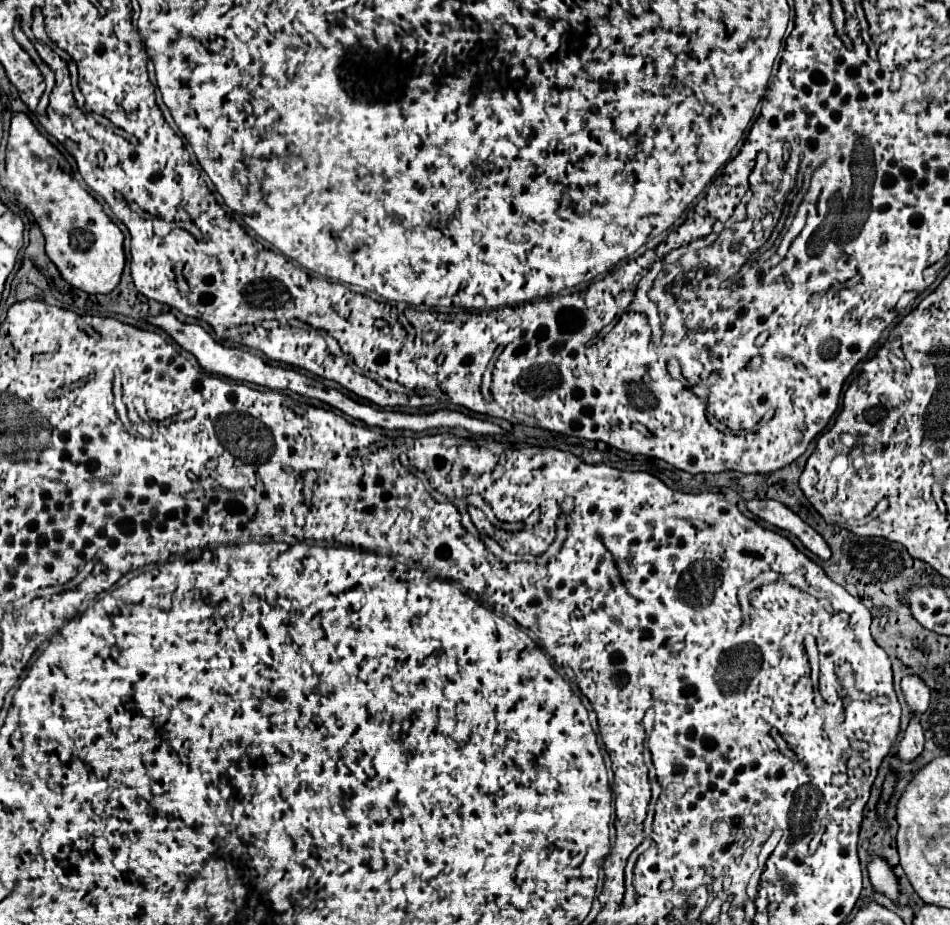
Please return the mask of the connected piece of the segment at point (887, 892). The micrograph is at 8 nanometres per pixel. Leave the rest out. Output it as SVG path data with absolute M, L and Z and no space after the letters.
M878 854L872 856L872 860L868 864L868 874L870 874L870 882L876 892L884 894L890 900L898 900L898 896L900 896L898 878L892 872L892 868L884 856L878 856Z

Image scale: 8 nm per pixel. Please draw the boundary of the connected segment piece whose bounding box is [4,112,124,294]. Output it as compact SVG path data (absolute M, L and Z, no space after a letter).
M26 114L12 116L4 158L8 192L34 214L46 238L46 254L62 278L88 294L108 294L118 286L124 270L124 236L106 216L102 204L60 166L62 158L60 150L38 132Z

